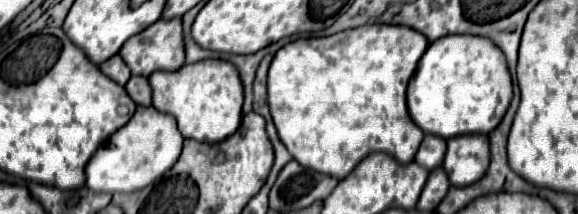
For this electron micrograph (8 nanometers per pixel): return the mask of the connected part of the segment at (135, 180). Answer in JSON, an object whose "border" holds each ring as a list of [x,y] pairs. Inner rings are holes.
{"border":[[[138,106],[134,118],[130,118],[128,126],[122,126],[120,132],[114,132],[90,158],[86,166],[86,186],[92,192],[138,192],[148,184],[156,182],[174,166],[182,152],[182,134],[178,134],[178,126],[174,118],[168,114],[158,114],[154,106]]]}

